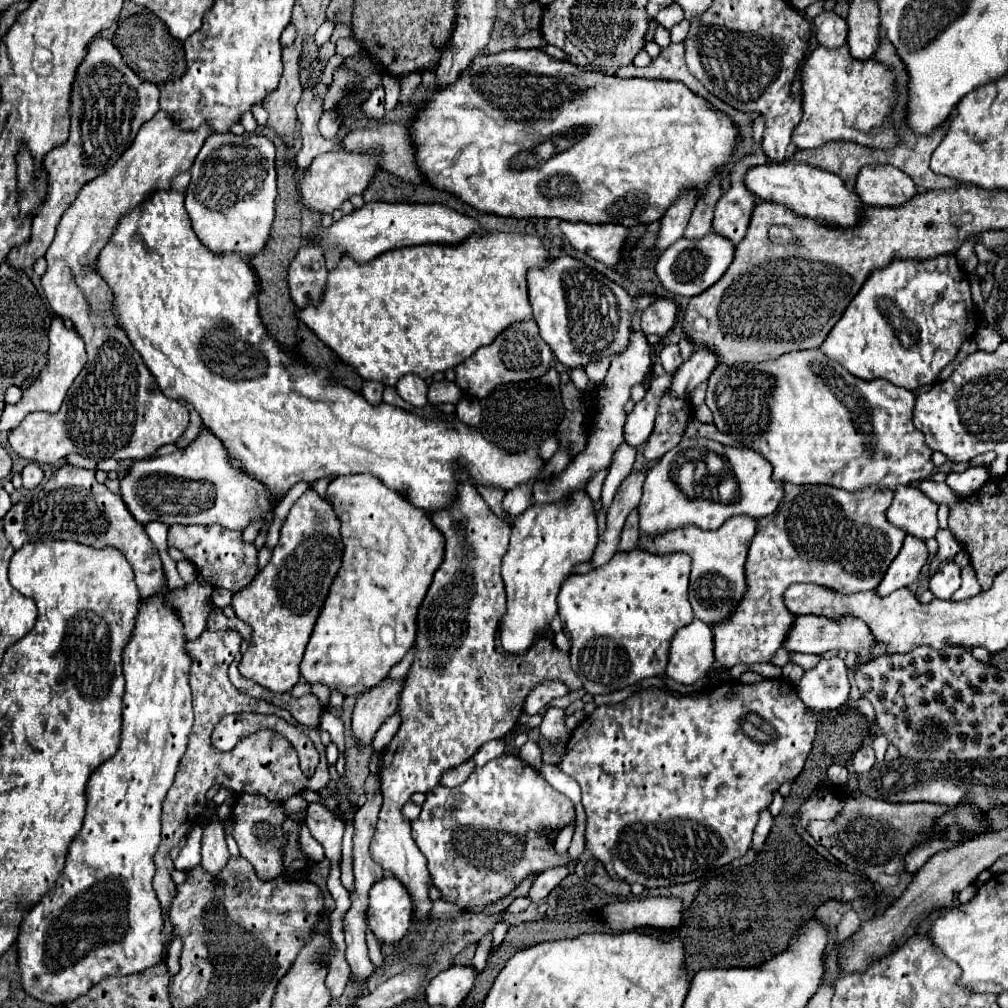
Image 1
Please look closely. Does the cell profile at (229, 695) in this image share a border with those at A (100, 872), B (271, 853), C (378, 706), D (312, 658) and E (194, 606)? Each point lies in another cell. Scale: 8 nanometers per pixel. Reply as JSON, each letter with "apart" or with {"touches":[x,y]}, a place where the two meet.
{"A":{"touches":[169,790]},"B":{"touches":[260,795]},"C":"apart","D":"apart","E":{"touches":[197,636]}}

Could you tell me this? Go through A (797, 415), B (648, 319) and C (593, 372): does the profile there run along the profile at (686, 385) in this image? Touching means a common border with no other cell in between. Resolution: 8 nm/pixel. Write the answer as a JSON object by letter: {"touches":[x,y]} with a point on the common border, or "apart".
{"A":{"touches":[711,372]},"B":"apart","C":"apart"}

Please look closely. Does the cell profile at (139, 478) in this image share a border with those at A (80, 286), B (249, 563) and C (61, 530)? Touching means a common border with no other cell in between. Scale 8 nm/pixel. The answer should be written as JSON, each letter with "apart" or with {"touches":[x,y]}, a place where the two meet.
{"A":{"touches":[143,458]},"B":{"touches":[207,525]},"C":{"touches":[129,509]}}

